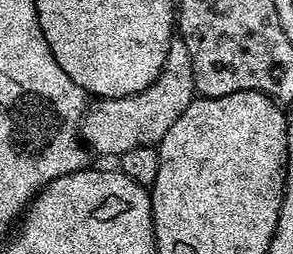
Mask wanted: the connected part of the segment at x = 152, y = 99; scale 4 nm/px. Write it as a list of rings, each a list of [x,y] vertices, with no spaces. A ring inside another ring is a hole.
[[[181,38],[171,39],[166,61],[156,82],[137,96],[121,96],[115,100],[95,99],[80,121],[81,139],[91,153],[99,152],[102,156],[114,158],[120,158],[128,150],[136,150],[136,146],[157,146],[164,134],[168,134],[172,122],[176,122],[176,118],[180,118],[180,114],[184,114],[186,107],[195,99],[188,50]]]

